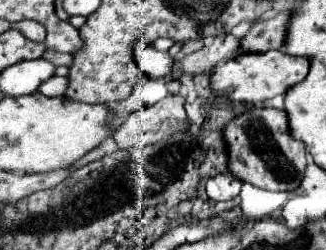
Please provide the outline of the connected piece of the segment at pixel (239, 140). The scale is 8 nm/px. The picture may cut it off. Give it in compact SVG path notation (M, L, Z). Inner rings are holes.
M253 107L223 127L227 169L241 181L267 191L295 191L305 175L303 153L295 155L289 141L287 113L273 107Z

